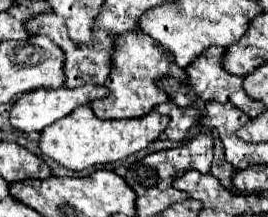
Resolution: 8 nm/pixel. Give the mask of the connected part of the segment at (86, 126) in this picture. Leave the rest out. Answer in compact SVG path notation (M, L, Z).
M83 106L75 108L75 112L71 112L63 120L57 120L55 124L43 128L39 138L39 148L45 156L53 158L61 166L81 172L95 164L117 162L147 148L147 144L155 142L163 134L167 124L169 118L159 114L157 110L151 110L147 116L131 120L99 120L89 106Z

